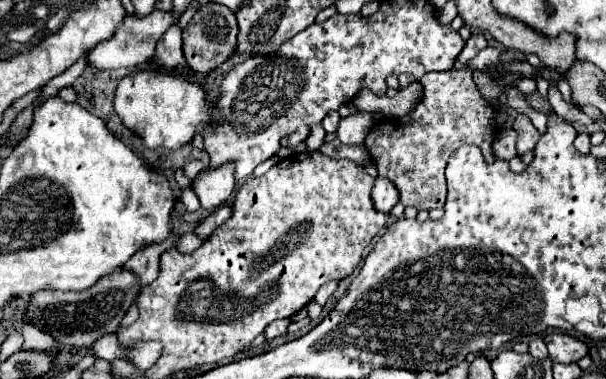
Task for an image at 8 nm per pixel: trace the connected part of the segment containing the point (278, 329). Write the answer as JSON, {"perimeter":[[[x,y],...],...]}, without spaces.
{"perimeter":[[[286,318],[286,320],[276,320],[274,324],[270,324],[268,326],[268,340],[272,340],[272,338],[276,338],[276,336],[284,336],[286,334],[286,330],[288,330],[288,326],[290,326],[290,320]]]}

